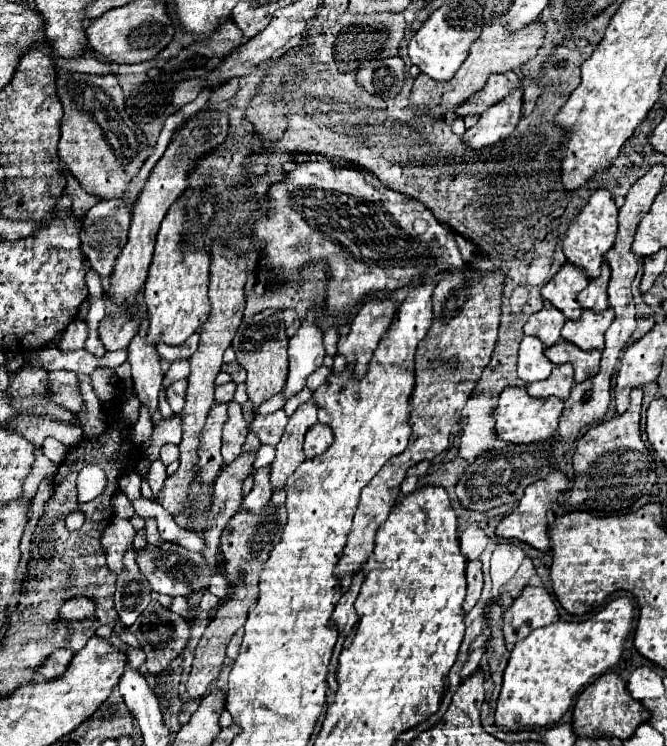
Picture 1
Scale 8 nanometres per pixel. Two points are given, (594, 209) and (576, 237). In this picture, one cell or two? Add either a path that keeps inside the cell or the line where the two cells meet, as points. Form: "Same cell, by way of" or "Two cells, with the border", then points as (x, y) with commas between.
Same cell, by way of (581, 220)

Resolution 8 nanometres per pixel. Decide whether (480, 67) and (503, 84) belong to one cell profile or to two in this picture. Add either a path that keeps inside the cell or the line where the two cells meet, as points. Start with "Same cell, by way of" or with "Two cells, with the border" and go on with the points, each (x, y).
Two cells, with the border (457, 116), (457, 110), (463, 107), (466, 101), (470, 100), (470, 97), (481, 91), (491, 76), (507, 73), (509, 70), (519, 72)

